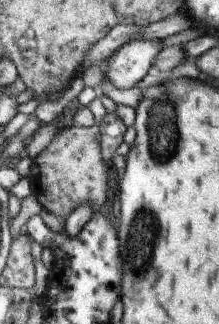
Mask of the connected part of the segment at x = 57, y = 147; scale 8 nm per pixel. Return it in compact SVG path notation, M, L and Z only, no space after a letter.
M94 122L89 127L69 126L53 136L53 140L39 152L32 160L25 162L25 170L27 174L25 178L29 184L30 194L33 195L37 202L47 212L57 216L66 215L81 206L81 204L95 204L96 210L105 202L105 191L109 184L107 181L111 179L111 172L104 165L104 158L100 151L101 134L100 128Z

